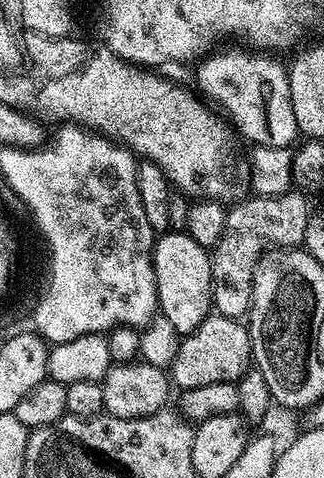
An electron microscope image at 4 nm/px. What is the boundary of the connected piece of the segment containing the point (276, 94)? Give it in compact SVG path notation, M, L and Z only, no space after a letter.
M246 49L241 50L226 51L223 55L214 53L203 58L197 64L197 90L211 104L217 105L225 112L243 140L251 139L251 144L260 147L290 147L293 139L299 138L299 133L292 113L290 76L287 68L283 64L281 67L274 60L277 58L269 54L254 54Z

